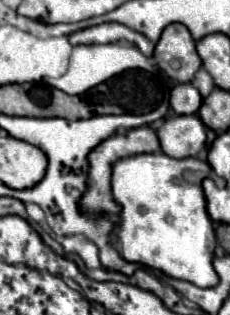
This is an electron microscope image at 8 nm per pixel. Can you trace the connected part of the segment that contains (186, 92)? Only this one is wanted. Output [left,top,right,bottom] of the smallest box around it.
[171,84,203,114]

